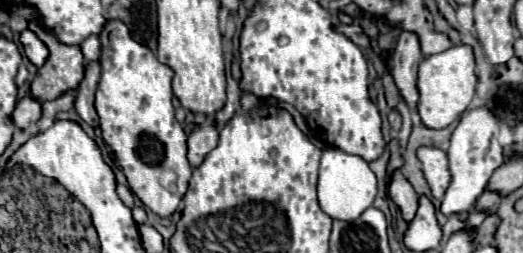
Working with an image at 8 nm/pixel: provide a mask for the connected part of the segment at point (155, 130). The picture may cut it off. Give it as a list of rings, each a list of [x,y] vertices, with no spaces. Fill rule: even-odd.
[[[110,20],[106,22],[104,30],[100,32],[102,42],[102,78],[96,90],[96,112],[100,116],[100,130],[104,136],[104,142],[114,150],[116,160],[124,168],[124,176],[128,178],[130,190],[158,216],[172,216],[182,202],[188,180],[192,176],[192,166],[186,158],[186,134],[178,120],[174,118],[172,108],[172,78],[174,72],[166,64],[158,62],[158,58],[152,54],[150,48],[134,42],[130,38],[130,32],[124,22]]]

